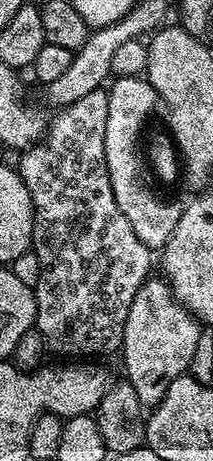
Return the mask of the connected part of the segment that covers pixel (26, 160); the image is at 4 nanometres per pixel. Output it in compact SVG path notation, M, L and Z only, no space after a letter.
M99 89L86 96L80 97L72 105L61 108L57 112L58 116L51 118L48 123L48 130L37 143L26 148L21 152L19 163L16 163L16 170L19 177L28 185L28 193L32 197L34 206L34 241L32 244L33 253L39 258L40 277L39 283L34 287L34 296L38 306L38 317L36 320L36 330L42 334L45 346L54 351L59 351L62 357L98 357L94 355L106 355L109 351L117 352L122 346L124 337L124 325L128 321L128 309L132 309L132 301L136 301L136 293L146 282L150 271L151 248L136 237L132 225L128 225L128 217L120 213L116 205L116 197L112 197L112 181L108 181L108 165L104 157L104 129L108 121L108 97L106 91Z

